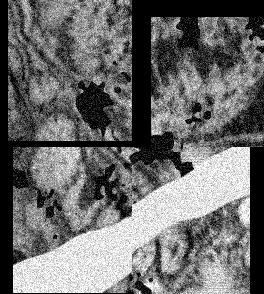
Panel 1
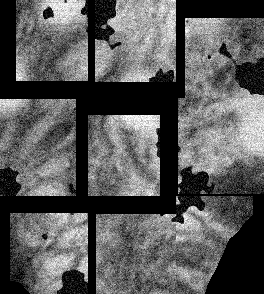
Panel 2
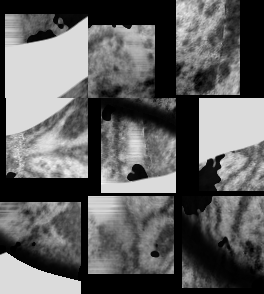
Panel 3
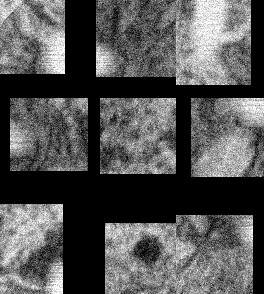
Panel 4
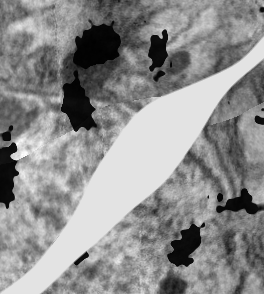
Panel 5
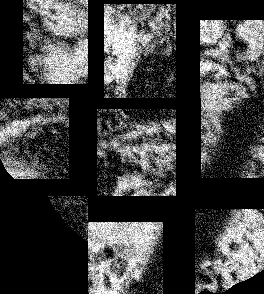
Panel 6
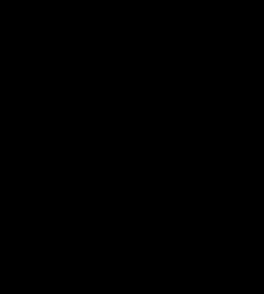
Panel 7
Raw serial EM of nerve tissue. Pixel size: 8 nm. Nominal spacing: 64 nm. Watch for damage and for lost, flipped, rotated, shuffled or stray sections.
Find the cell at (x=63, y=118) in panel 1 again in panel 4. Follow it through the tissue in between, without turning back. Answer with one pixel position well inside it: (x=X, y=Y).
(x=221, y=164)

